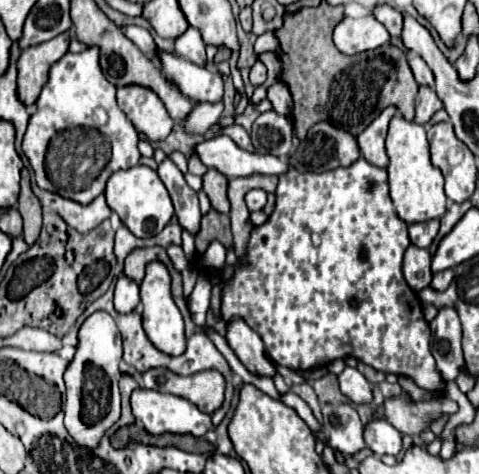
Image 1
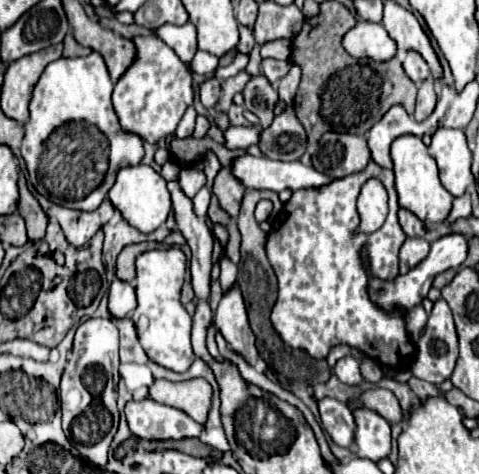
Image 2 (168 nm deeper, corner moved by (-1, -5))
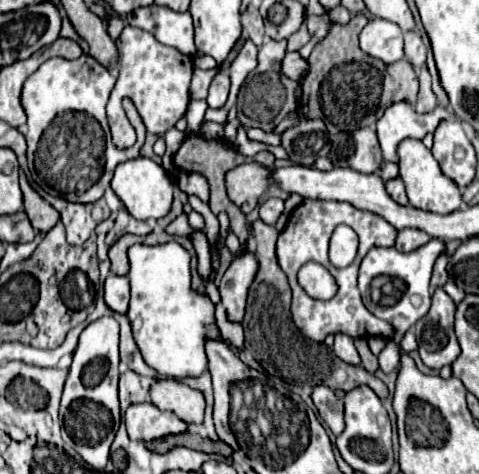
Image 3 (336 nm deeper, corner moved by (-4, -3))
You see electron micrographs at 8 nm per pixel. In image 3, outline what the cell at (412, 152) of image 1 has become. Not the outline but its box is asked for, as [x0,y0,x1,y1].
[398,138,462,214]

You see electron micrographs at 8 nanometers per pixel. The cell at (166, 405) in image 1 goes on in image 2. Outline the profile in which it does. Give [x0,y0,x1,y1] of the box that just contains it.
[125,398,203,440]

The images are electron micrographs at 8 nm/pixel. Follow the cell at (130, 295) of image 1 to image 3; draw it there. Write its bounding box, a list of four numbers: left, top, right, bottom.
[104,274,130,314]

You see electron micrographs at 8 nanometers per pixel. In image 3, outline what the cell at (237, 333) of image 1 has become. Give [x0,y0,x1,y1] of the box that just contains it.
[220,252,258,322]

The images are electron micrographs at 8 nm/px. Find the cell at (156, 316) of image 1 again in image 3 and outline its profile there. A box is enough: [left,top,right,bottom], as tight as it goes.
[128,242,220,380]

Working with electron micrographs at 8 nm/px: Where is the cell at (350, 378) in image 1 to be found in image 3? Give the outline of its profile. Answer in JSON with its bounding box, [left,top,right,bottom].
[334,334,360,366]

